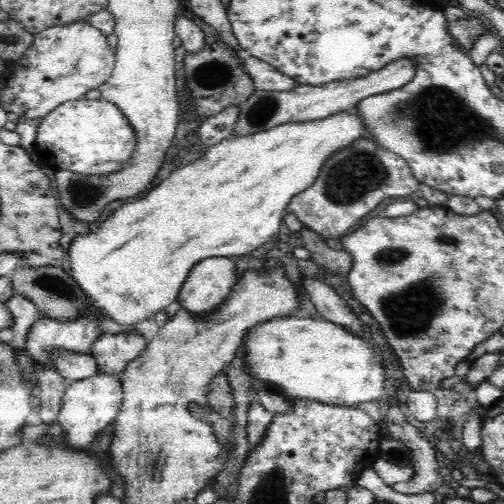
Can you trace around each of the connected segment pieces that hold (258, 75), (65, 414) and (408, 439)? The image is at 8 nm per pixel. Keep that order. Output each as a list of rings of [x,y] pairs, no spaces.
[[[244,54],[245,72],[252,77],[254,87],[260,90],[294,90],[298,81],[274,69],[274,66],[251,55]]]
[[[99,372],[90,376],[90,378],[84,378],[82,380],[75,380],[65,390],[62,397],[62,406],[57,414],[57,422],[63,430],[62,445],[76,449],[84,449],[89,444],[92,444],[94,440],[98,439],[100,432],[113,422],[120,412],[120,408],[123,402],[123,390],[118,374],[108,374]]]
[[[396,401],[388,405],[390,406],[389,413],[383,420],[387,420],[389,433],[382,437],[394,437],[402,441],[412,453],[411,465],[414,469],[414,476],[408,482],[394,484],[393,490],[406,495],[434,493],[446,482],[438,470],[436,448],[420,430],[406,421]]]

